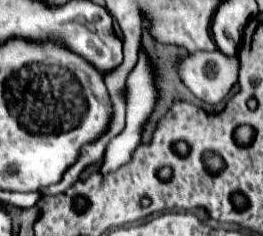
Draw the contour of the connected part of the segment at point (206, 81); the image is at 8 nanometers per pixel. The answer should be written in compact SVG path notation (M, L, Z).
M193 53L181 59L179 75L191 93L203 103L217 105L225 99L231 87L239 79L237 57L225 57L225 53Z

